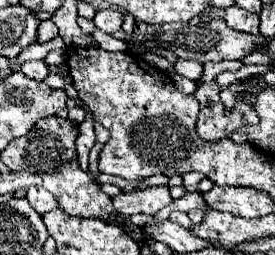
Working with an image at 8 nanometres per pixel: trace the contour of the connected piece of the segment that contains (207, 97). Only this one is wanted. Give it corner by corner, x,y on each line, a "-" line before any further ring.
215,81
197,83
193,97
201,103
197,131
205,141
229,139
239,127
255,125
259,121
259,115
251,109
251,105
239,105
239,109
227,117
227,113
223,113
223,103
219,101
219,85

